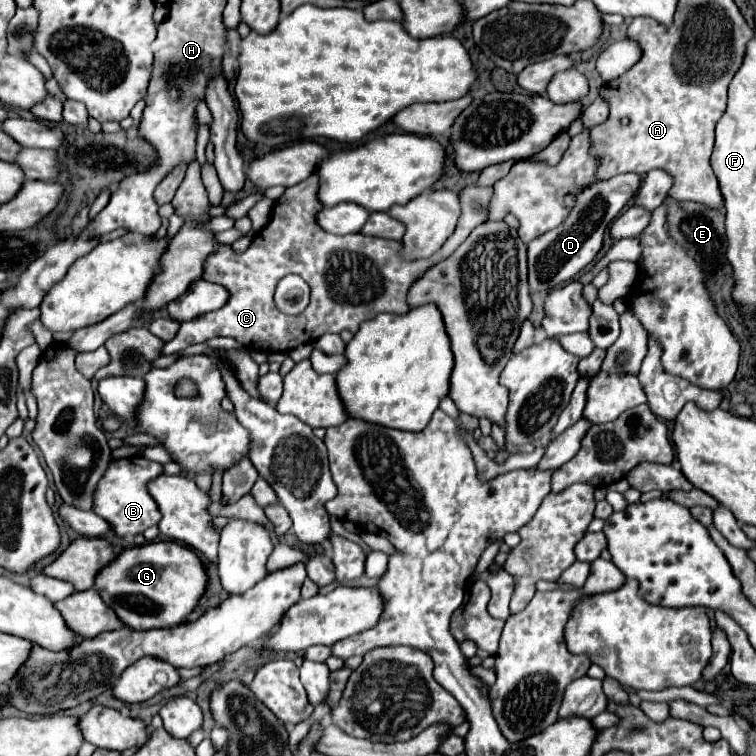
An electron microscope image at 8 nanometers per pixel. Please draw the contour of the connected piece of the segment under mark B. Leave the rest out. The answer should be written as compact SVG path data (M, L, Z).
M140 455L110 461L106 473L102 475L102 481L98 481L98 485L96 485L92 511L96 515L100 515L104 521L108 521L114 535L118 535L118 537L144 533L148 527L158 525L158 521L160 521L160 511L158 511L154 499L146 491L146 481L150 481L152 477L158 477L160 473L162 473L162 465L148 461Z

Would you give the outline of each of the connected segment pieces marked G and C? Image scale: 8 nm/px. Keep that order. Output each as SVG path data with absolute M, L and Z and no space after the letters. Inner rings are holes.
M152 541L122 551L98 573L94 587L130 629L176 627L196 609L208 587L208 573L192 549L176 541Z
M312 175L286 189L272 209L270 223L254 237L248 251L234 253L230 245L220 245L220 249L208 257L204 279L224 285L230 291L230 301L214 313L184 321L176 337L162 345L162 355L178 353L188 345L204 343L212 337L234 337L244 347L264 353L288 353L298 345L314 343L324 333L340 333L344 329L356 333L360 323L374 319L378 313L406 315L410 311L406 303L410 285L434 263L452 255L470 231L488 219L492 193L492 187L464 187L460 191L460 203L466 205L462 205L456 231L432 257L406 261L400 257L400 241L368 237L362 233L344 237L326 233L316 223L316 213L322 209L322 203L318 201L318 175ZM288 273L300 275L312 291L308 307L298 317L290 317L274 305L274 289Z

